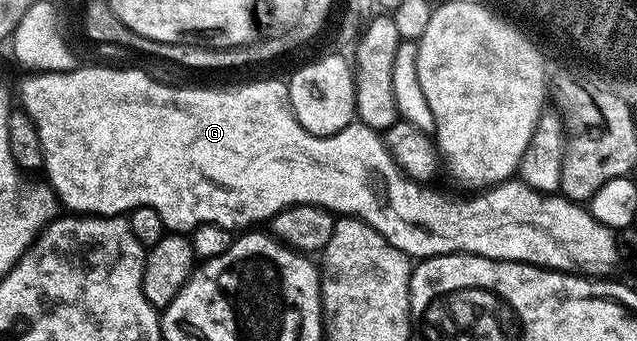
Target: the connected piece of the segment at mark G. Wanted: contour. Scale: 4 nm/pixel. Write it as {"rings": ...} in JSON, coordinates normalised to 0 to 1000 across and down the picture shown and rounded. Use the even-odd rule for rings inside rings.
{"rings":[[[151,185],[152,191],[137,191],[129,196],[119,196],[110,202],[105,214],[64,214],[60,208],[50,211],[42,220],[42,229],[30,249],[30,284],[36,293],[33,308],[35,328],[46,337],[46,349],[58,372],[58,396],[64,408],[64,431],[68,434],[68,493],[66,504],[74,507],[72,528],[77,534],[82,554],[86,560],[86,575],[93,581],[93,598],[100,616],[110,619],[118,630],[141,630],[144,636],[185,636],[188,630],[204,628],[207,613],[221,607],[240,607],[240,619],[246,619],[246,630],[253,630],[256,645],[257,674],[270,683],[292,686],[295,677],[305,677],[311,660],[345,660],[355,672],[364,677],[381,677],[389,666],[400,666],[405,648],[413,654],[424,651],[427,636],[438,628],[443,613],[452,613],[462,601],[502,601],[505,613],[518,613],[521,625],[527,630],[549,630],[554,636],[565,636],[573,654],[579,654],[579,666],[586,666],[598,689],[604,689],[604,701],[611,701],[611,713],[617,713],[617,724],[623,724],[623,736],[639,745],[647,760],[662,760],[667,754],[691,754],[692,748],[705,748],[706,742],[741,742],[750,754],[766,754],[776,765],[816,765],[826,777],[849,777],[856,789],[873,789],[876,801],[907,801],[917,812],[932,812],[936,818],[951,815],[965,789],[965,774],[972,765],[972,730],[965,721],[967,686],[961,674],[948,666],[943,651],[937,642],[931,642],[931,630],[923,619],[914,598],[896,589],[892,578],[882,572],[873,572],[868,566],[846,566],[837,548],[830,548],[823,531],[813,525],[804,525],[799,531],[785,531],[782,543],[772,543],[760,551],[757,560],[746,560],[741,578],[719,578],[714,566],[700,566],[695,554],[681,554],[681,540],[666,537],[662,531],[651,531],[650,522],[641,519],[633,504],[631,490],[626,487],[617,466],[617,455],[608,440],[608,416],[590,381],[579,375],[576,367],[567,367],[562,361],[553,361],[540,372],[535,384],[529,384],[521,402],[499,402],[491,396],[485,384],[479,384],[479,372],[473,372],[473,361],[463,346],[463,328],[457,320],[457,293],[451,276],[449,246],[441,235],[438,238],[394,238],[389,249],[369,249],[364,261],[279,261],[275,249],[254,249],[250,238],[242,238],[231,214],[223,214],[218,202],[166,202],[170,196],[162,185]]]}

